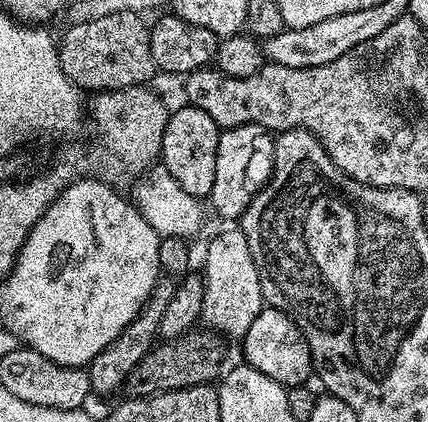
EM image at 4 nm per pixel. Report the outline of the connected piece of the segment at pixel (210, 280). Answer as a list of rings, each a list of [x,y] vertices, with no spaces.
[[[243,230],[224,231],[209,241],[208,252],[204,255],[202,278],[204,281],[203,322],[213,332],[229,340],[230,338],[236,341],[243,340],[246,329],[250,329],[250,325],[254,322],[254,317],[258,317],[258,313],[266,306],[260,274],[254,265],[254,257],[250,253],[250,245],[246,241]]]

